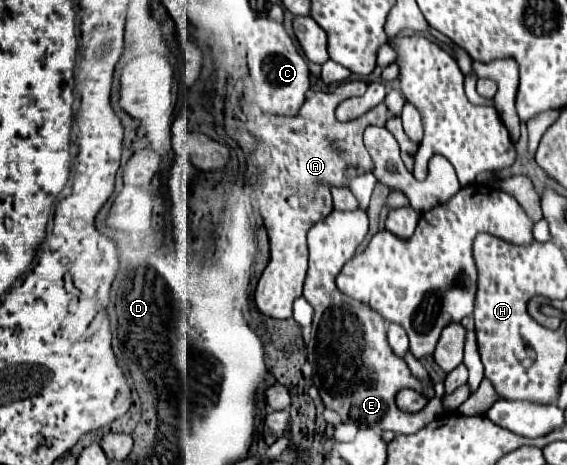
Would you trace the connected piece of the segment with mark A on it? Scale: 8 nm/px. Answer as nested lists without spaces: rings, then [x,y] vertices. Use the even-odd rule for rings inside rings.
[[[364,80],[342,82],[332,92],[316,92],[302,104],[296,116],[264,114],[254,128],[254,134],[268,144],[272,154],[272,164],[262,178],[262,196],[258,200],[264,226],[270,236],[270,262],[262,272],[254,294],[258,310],[270,318],[292,318],[292,304],[302,296],[304,276],[308,272],[306,234],[316,222],[334,210],[328,184],[348,188],[350,180],[346,178],[346,170],[350,166],[366,172],[374,170],[374,162],[366,152],[362,134],[370,124],[386,124],[386,104],[382,102],[374,106],[370,112],[350,122],[340,122],[334,116],[334,110],[342,100],[364,94],[366,88],[368,84]]]

